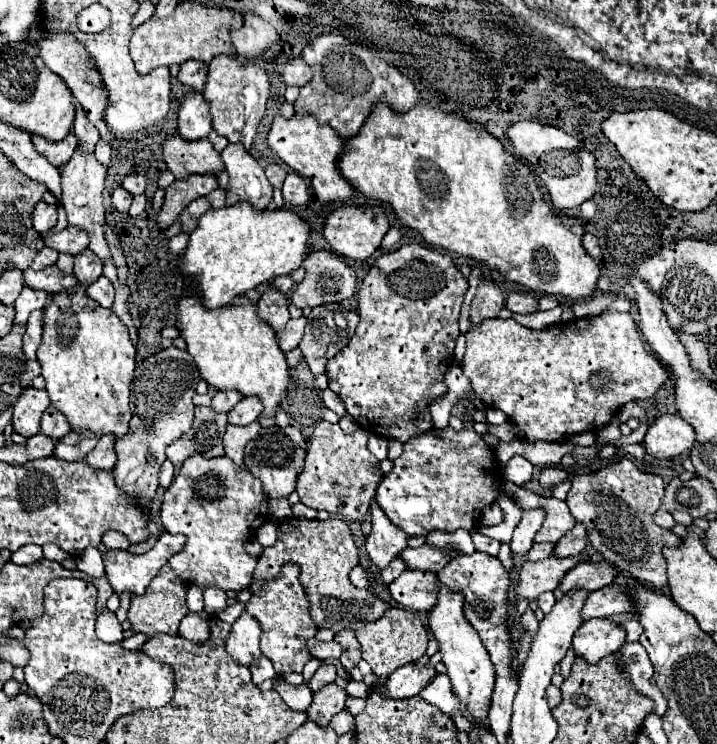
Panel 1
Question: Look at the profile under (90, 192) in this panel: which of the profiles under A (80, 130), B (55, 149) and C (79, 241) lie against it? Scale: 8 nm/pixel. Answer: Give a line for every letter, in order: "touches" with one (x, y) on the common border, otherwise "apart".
A: touches (85, 150)
B: touches (69, 159)
C: touches (84, 230)

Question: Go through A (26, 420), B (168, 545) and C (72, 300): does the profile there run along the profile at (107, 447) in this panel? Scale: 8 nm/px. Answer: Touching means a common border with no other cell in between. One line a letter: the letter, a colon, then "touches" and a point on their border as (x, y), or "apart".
A: apart
B: apart
C: touches (108, 434)

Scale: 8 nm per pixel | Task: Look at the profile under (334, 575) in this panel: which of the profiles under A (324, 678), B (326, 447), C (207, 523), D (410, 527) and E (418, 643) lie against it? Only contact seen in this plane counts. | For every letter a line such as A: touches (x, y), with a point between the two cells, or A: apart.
A: apart
B: touches (339, 517)
C: touches (252, 573)
D: apart
E: touches (373, 620)

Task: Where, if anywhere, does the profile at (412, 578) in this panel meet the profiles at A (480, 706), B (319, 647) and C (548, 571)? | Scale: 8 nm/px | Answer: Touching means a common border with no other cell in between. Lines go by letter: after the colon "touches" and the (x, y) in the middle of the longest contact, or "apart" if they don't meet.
A: touches (436, 597)
B: apart
C: apart

